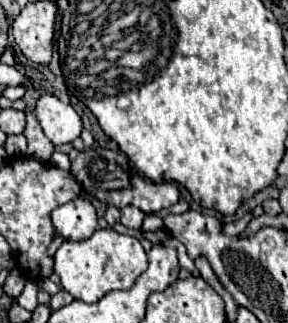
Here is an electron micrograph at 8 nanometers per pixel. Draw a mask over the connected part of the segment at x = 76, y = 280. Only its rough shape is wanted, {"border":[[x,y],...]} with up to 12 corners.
{"border":[[98,229],[54,255],[84,303],[128,291],[146,271],[136,237]]}

